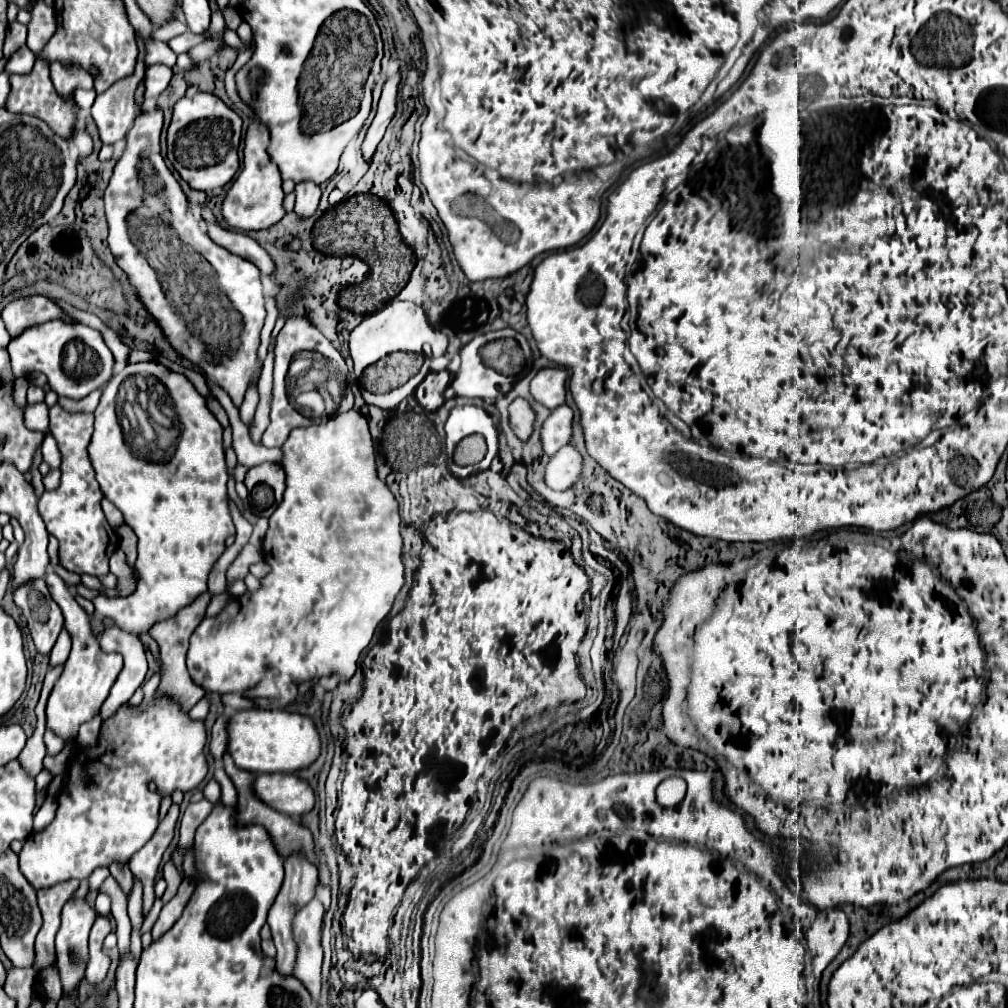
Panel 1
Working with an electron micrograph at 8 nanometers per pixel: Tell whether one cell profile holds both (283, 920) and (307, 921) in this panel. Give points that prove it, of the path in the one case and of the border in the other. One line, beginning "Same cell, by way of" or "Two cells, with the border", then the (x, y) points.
Two cells, with the border (294, 976), (298, 947), (293, 935), (293, 921), (298, 916), (298, 910), (301, 910), (315, 898)

